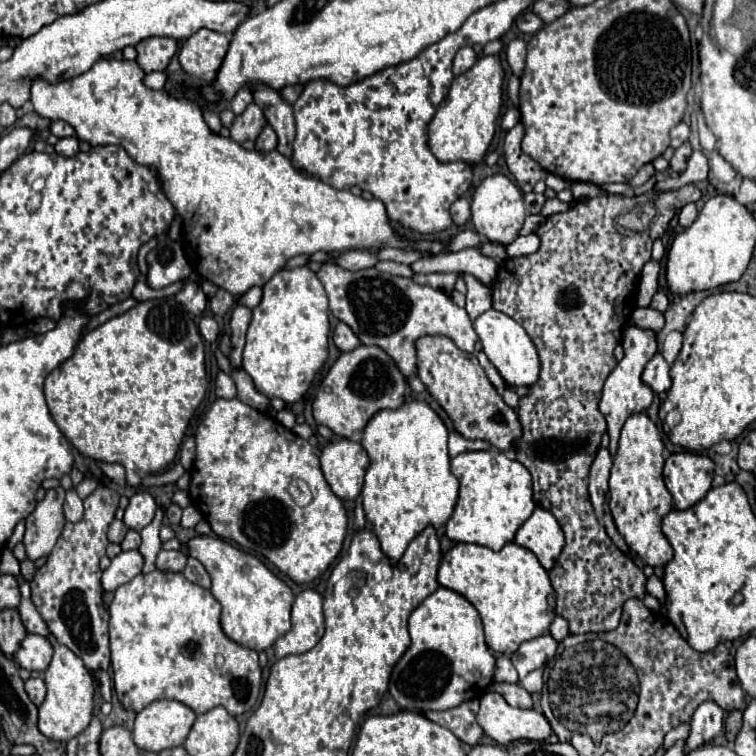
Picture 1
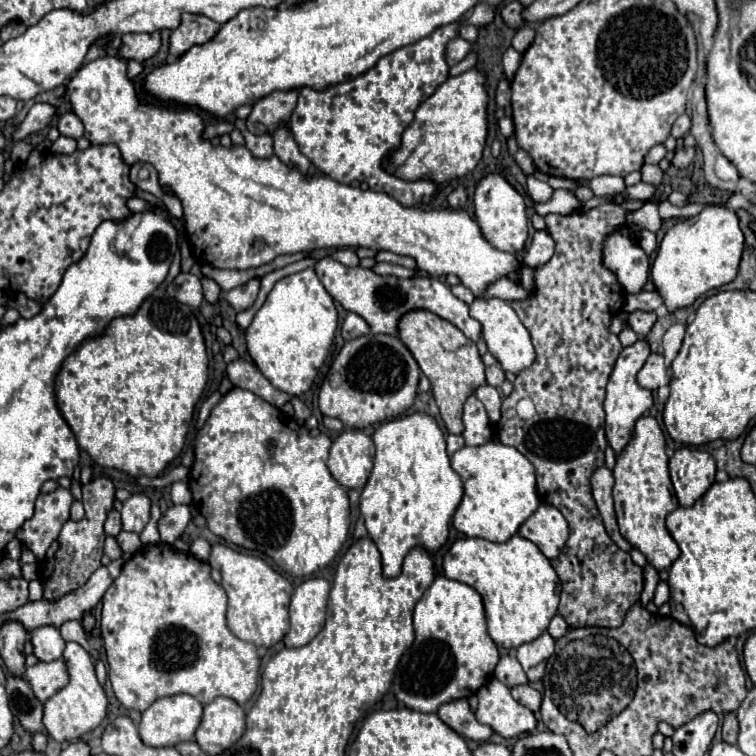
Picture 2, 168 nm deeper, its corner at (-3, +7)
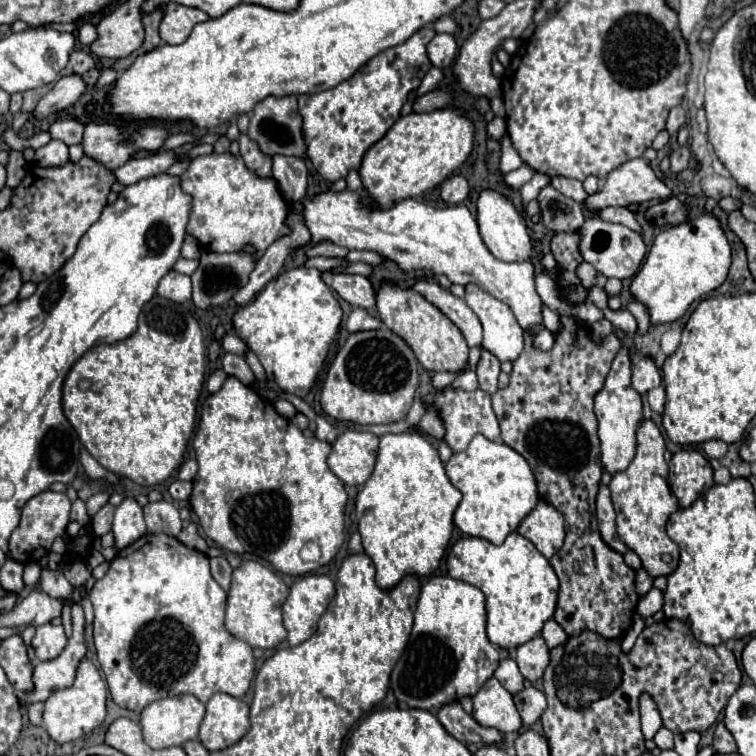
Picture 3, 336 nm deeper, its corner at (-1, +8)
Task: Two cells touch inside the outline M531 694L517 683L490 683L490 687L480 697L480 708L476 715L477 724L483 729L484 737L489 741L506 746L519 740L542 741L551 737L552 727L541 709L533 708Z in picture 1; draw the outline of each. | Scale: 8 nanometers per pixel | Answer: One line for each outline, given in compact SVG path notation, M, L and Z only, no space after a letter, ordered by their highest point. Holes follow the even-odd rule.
M490 683L487 690L492 693L499 693L511 707L519 707L522 709L533 708L534 703L531 694L517 683Z
M488 691L480 697L480 708L476 715L477 724L483 729L484 737L488 738L489 735L489 741L506 747L519 740L545 742L553 734L547 720L541 709L511 707L499 693Z

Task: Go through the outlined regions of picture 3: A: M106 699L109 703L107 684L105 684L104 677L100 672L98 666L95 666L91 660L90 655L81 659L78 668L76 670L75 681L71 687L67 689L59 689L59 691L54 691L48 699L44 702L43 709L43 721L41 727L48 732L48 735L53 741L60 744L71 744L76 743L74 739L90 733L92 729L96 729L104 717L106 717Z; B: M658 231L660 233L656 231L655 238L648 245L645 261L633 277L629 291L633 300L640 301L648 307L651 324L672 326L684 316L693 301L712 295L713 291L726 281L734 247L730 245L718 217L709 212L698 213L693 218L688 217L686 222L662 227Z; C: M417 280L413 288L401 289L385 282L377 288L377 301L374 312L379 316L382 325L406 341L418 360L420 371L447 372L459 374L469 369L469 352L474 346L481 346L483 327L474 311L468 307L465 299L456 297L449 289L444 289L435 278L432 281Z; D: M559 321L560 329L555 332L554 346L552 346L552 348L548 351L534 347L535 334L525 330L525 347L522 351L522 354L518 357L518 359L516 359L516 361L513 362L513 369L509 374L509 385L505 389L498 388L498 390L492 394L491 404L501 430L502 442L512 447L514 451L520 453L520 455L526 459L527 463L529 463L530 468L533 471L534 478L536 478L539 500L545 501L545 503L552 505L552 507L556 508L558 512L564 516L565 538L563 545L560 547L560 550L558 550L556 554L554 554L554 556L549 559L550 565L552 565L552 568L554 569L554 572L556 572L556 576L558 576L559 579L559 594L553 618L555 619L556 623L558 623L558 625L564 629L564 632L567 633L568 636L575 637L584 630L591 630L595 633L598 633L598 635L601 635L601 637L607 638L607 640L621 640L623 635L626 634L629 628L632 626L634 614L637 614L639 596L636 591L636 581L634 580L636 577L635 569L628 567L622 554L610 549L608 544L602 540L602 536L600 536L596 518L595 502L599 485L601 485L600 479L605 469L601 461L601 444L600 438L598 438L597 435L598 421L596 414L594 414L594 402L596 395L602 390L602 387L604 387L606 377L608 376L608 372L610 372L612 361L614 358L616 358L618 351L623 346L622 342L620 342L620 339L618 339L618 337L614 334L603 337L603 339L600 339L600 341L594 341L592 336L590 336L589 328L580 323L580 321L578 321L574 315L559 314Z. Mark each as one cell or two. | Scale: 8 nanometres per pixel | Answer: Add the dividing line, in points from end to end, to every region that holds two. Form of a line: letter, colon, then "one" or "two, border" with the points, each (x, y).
A: one
B: one
C: two, border (412, 290), (419, 292), (431, 302), (461, 332), (469, 348)
D: one

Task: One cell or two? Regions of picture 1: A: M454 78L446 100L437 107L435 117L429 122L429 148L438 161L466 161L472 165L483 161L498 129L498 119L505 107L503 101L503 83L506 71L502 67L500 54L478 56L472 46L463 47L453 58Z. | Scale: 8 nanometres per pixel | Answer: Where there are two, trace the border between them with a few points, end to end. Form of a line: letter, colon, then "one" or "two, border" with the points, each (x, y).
A: two, border (478, 56), (476, 61), (467, 70), (454, 76)

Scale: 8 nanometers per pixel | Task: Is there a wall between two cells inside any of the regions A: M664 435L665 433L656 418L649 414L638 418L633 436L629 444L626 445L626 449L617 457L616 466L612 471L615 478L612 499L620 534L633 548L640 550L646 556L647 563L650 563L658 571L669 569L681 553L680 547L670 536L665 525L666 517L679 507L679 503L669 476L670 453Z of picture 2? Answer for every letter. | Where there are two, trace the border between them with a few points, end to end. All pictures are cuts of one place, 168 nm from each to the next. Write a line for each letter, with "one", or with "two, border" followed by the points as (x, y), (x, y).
A: one

